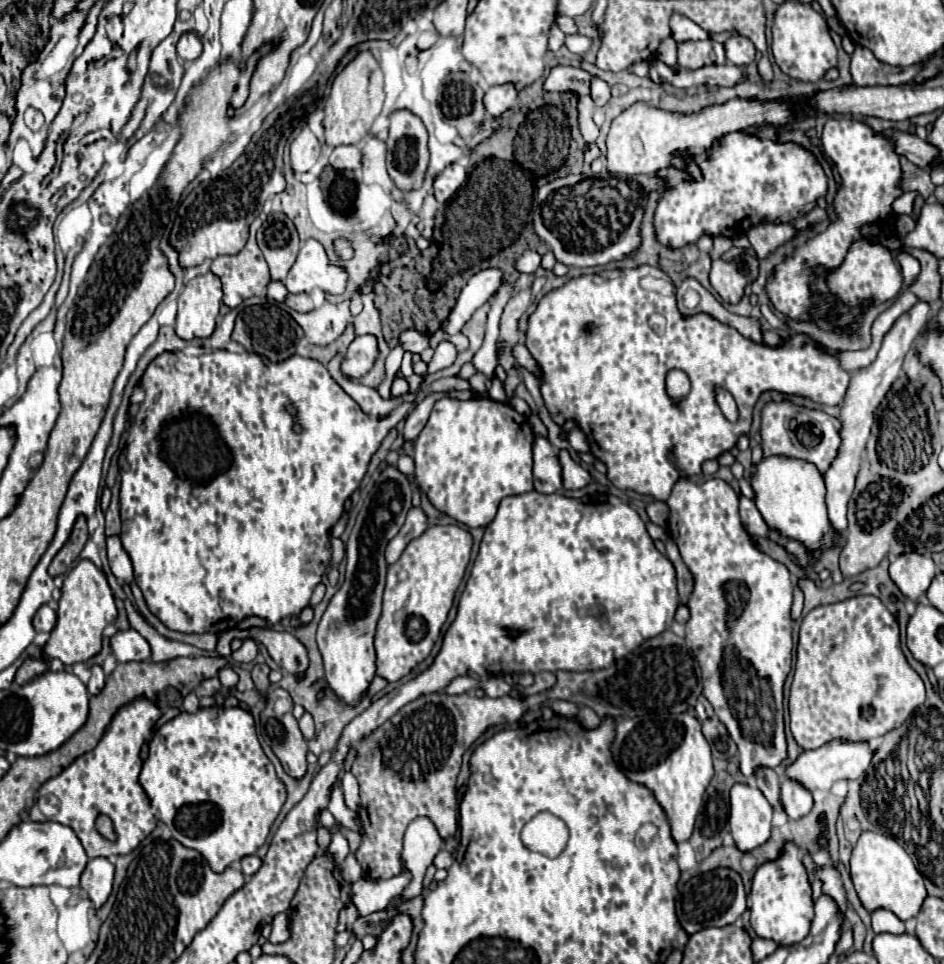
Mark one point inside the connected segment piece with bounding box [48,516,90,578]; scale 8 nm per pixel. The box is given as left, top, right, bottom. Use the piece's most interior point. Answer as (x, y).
(64, 558)

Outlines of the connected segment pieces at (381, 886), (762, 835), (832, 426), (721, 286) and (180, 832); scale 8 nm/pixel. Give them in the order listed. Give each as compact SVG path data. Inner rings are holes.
M404 870L400 878L390 878L390 880L362 878L352 884L352 904L358 908L360 916L370 916L372 912L380 912L388 908L392 898L406 888L406 884L410 882L410 876L412 874Z
M734 784L730 790L730 834L742 852L750 852L770 838L772 806L752 784Z
M770 400L768 404L764 404L760 412L760 436L762 436L764 458L784 456L784 458L806 460L812 462L820 474L824 474L838 456L838 448L842 446L840 430L842 424L838 418L822 410L796 406L790 400L780 400L780 402Z
M746 255L745 262L749 273L740 274L738 263L726 262L722 258L716 258L712 262L710 270L710 284L720 294L724 302L736 304L744 296L744 288L753 282L759 274L759 261L755 256Z
M240 706L200 708L194 714L180 712L166 722L150 740L150 754L140 772L140 786L150 800L154 816L168 826L172 838L186 848L198 850L214 872L224 872L232 862L256 854L286 802L284 784L278 780L272 762L258 742L254 718Z

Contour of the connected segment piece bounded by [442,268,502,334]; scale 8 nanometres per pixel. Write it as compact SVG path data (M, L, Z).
M488 268L470 278L470 282L462 288L462 294L458 296L458 302L454 310L448 316L446 326L442 328L446 334L458 334L462 326L470 320L470 316L480 308L486 300L492 298L492 294L500 288L502 272L498 268Z

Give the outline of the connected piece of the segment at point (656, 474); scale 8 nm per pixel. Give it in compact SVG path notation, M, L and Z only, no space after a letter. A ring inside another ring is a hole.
M652 266L616 268L600 274L578 276L548 292L528 318L526 346L542 368L541 394L554 422L562 424L568 418L578 422L588 438L592 454L608 466L608 480L616 488L650 494L658 500L668 498L676 480L700 474L706 460L718 458L722 452L732 450L738 436L748 434L752 408L764 390L800 394L812 398L814 402L836 406L844 402L850 386L850 374L842 368L840 360L826 352L824 344L806 334L790 334L784 338L784 344L770 348L742 336L732 326L708 318L708 314L680 318L680 312L676 310L674 284L662 270ZM644 278L664 282L668 288L644 284ZM652 314L662 314L666 323L652 330L648 324ZM674 368L684 370L692 384L690 394L678 400L678 404L666 392L666 374ZM714 386L722 386L734 396L740 412L736 424L728 422L720 412L714 400Z

